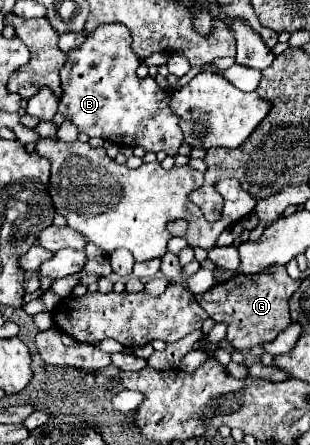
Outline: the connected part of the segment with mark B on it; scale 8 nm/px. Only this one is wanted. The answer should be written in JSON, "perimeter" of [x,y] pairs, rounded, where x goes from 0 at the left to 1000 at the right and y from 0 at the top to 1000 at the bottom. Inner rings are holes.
{"perimeter":[[[384,52],[313,61],[268,106],[216,124],[216,142],[197,155],[203,218],[190,254],[287,308],[326,308],[390,330],[455,326],[468,339],[565,348],[590,321],[577,263],[539,240],[545,209],[513,200],[500,178],[442,173],[448,146],[455,137],[423,115],[423,79],[403,61],[384,61]]]}

